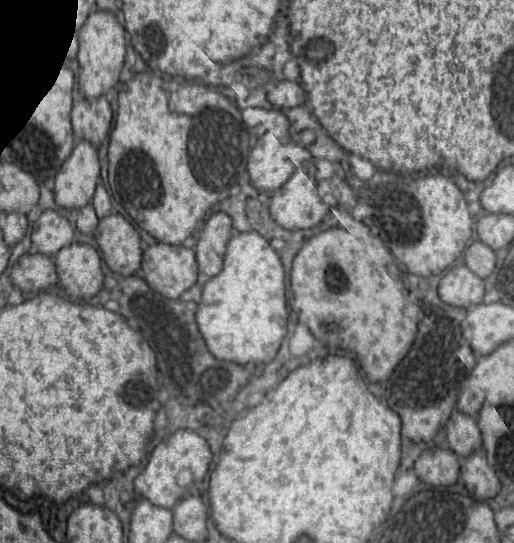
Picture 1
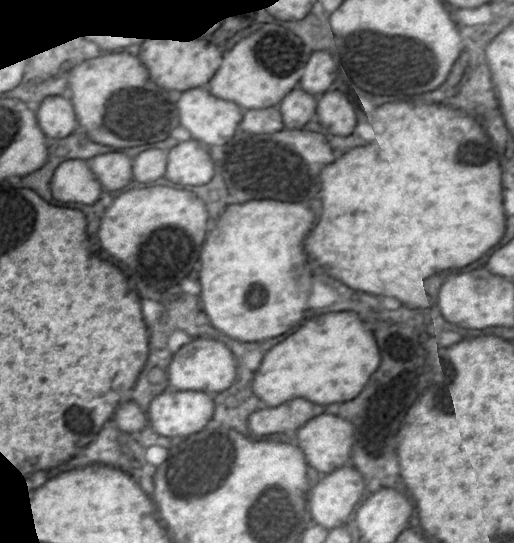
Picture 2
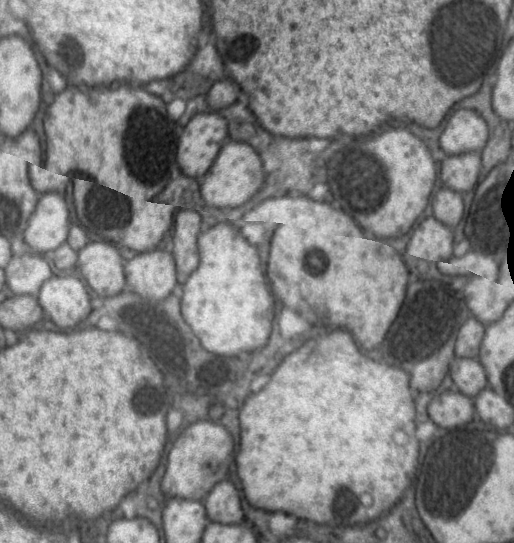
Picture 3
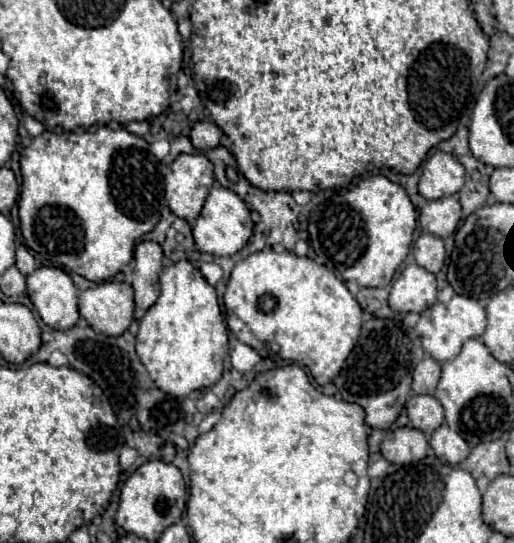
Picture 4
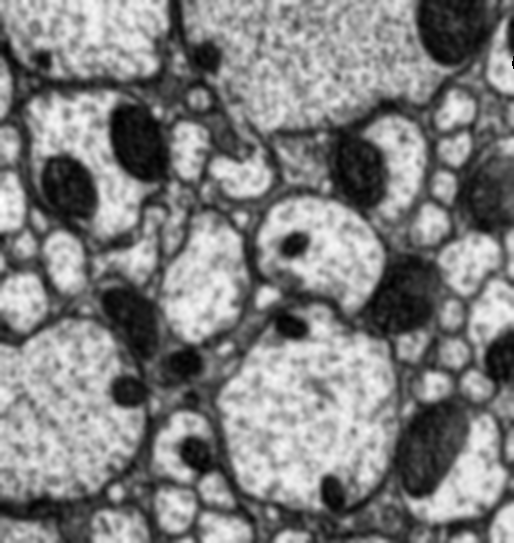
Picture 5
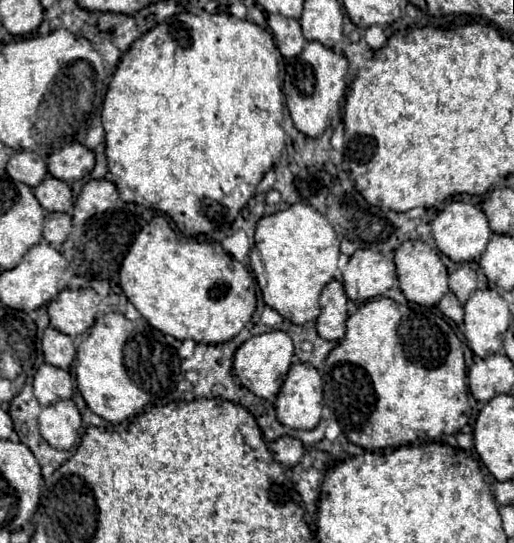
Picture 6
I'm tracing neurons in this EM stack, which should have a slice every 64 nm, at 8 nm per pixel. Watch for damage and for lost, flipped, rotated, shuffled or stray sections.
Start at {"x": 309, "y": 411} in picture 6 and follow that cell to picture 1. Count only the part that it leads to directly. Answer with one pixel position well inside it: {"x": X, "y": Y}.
{"x": 274, "y": 159}

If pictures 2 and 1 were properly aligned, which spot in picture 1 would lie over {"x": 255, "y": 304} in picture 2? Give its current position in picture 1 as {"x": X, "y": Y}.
{"x": 330, "y": 274}

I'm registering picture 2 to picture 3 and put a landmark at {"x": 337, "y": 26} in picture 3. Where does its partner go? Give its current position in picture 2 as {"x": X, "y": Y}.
{"x": 27, "y": 338}

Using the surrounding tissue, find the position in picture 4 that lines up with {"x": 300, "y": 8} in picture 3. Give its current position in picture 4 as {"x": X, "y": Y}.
{"x": 279, "y": 57}

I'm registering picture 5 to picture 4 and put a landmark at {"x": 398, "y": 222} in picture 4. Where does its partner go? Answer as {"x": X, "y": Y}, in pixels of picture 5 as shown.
{"x": 413, "y": 159}

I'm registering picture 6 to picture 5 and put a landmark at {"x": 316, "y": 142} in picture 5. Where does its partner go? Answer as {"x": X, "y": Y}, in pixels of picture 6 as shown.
{"x": 193, "y": 390}

